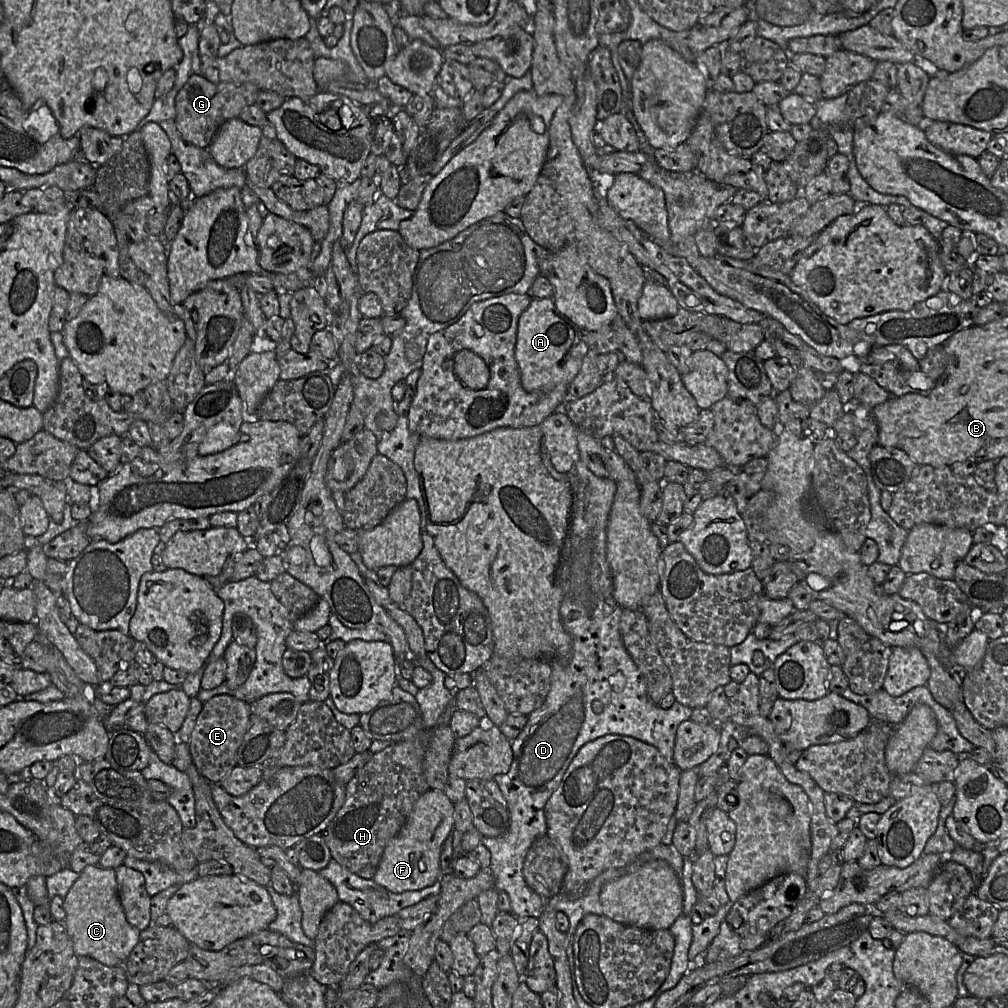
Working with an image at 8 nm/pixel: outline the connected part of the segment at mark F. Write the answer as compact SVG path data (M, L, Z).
M427 790L415 802L398 834L386 845L372 880L394 893L421 890L434 884L441 877L442 845L453 829L454 804L443 790Z

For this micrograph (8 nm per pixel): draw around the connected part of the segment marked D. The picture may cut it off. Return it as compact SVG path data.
M579 460L577 463L577 491L574 495L567 538L561 550L556 579L562 589L560 618L565 631L572 639L572 654L568 662L551 661L551 687L543 705L527 717L527 723L519 735L511 740L513 759L507 773L493 777L508 806L510 827L500 837L483 836L482 843L491 854L490 869L495 888L505 891L510 898L511 913L519 920L539 918L547 900L529 888L523 876L523 864L532 843L546 835L547 823L544 808L561 783L571 761L586 743L608 734L630 736L656 747L673 762L678 726L690 720L693 709L675 701L669 709L662 709L648 696L646 680L624 647L619 631L623 607L613 598L613 576L606 558L606 530L609 513L616 493L616 483L594 475Z

